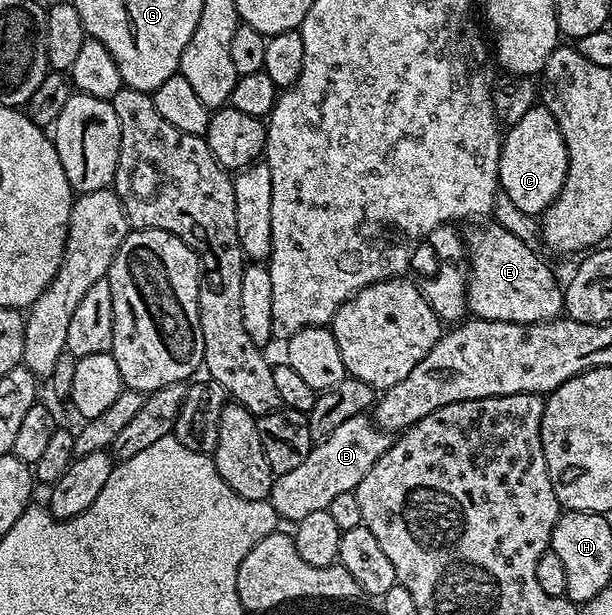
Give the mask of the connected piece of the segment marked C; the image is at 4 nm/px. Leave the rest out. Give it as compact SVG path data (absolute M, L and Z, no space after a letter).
M542 105L532 106L516 124L509 126L503 132L500 145L500 168L498 169L500 191L508 195L522 213L535 217L543 215L544 210L558 197L566 181L567 172L568 150L566 141L562 137L562 129L558 129L558 121L554 121L554 117Z

